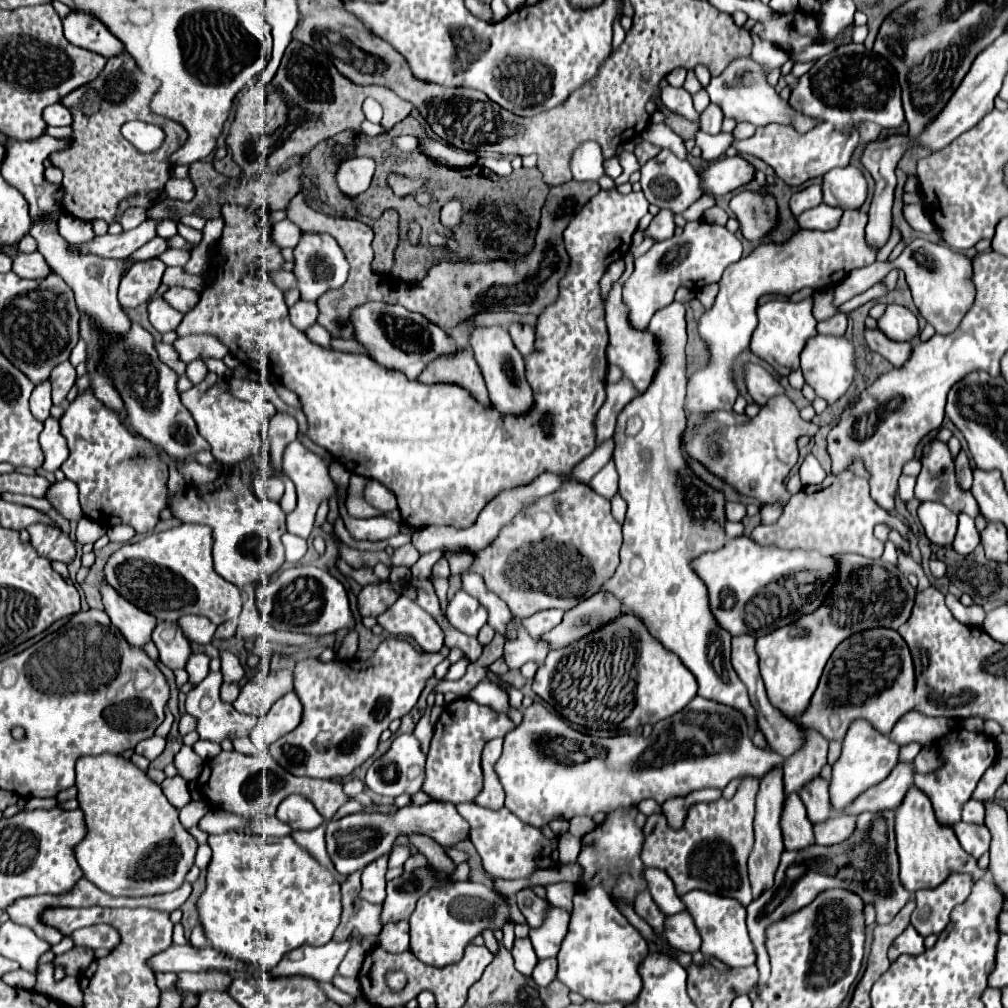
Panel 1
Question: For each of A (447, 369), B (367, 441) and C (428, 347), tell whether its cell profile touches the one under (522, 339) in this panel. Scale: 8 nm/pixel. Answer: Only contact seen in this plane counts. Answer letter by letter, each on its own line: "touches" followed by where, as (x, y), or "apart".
A: apart
B: touches (534, 343)
C: apart

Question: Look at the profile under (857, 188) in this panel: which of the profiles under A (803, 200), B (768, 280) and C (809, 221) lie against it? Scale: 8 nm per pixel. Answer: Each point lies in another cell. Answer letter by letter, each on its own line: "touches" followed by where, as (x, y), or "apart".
A: touches (822, 192)
B: touches (852, 208)
C: touches (833, 206)

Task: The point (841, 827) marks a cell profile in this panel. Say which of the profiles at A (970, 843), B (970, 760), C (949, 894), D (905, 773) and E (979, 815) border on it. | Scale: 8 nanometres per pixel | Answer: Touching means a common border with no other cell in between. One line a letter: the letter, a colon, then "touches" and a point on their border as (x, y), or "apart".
A: apart
B: apart
C: apart
D: touches (850, 814)
E: apart

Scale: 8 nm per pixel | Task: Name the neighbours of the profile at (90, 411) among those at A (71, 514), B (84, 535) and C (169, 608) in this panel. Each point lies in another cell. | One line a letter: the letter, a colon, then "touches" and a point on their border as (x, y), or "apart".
A: touches (78, 493)
B: touches (95, 521)
C: touches (147, 533)

